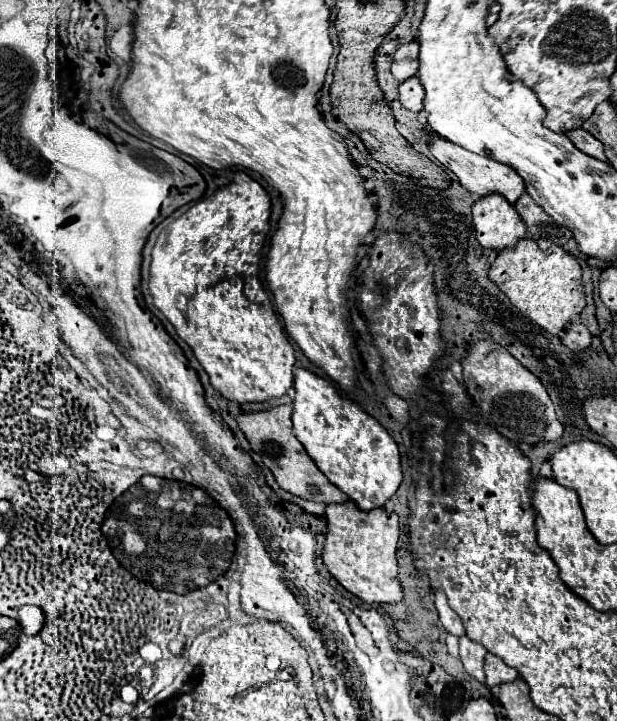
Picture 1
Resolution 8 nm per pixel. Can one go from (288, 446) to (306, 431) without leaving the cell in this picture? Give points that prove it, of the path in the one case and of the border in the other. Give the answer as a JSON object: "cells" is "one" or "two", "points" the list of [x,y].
{"cells":"two","points":[[292,404],[291,421],[294,436],[302,443],[308,456],[314,460],[316,466],[324,473],[324,476],[334,486],[342,490],[349,499]]}

